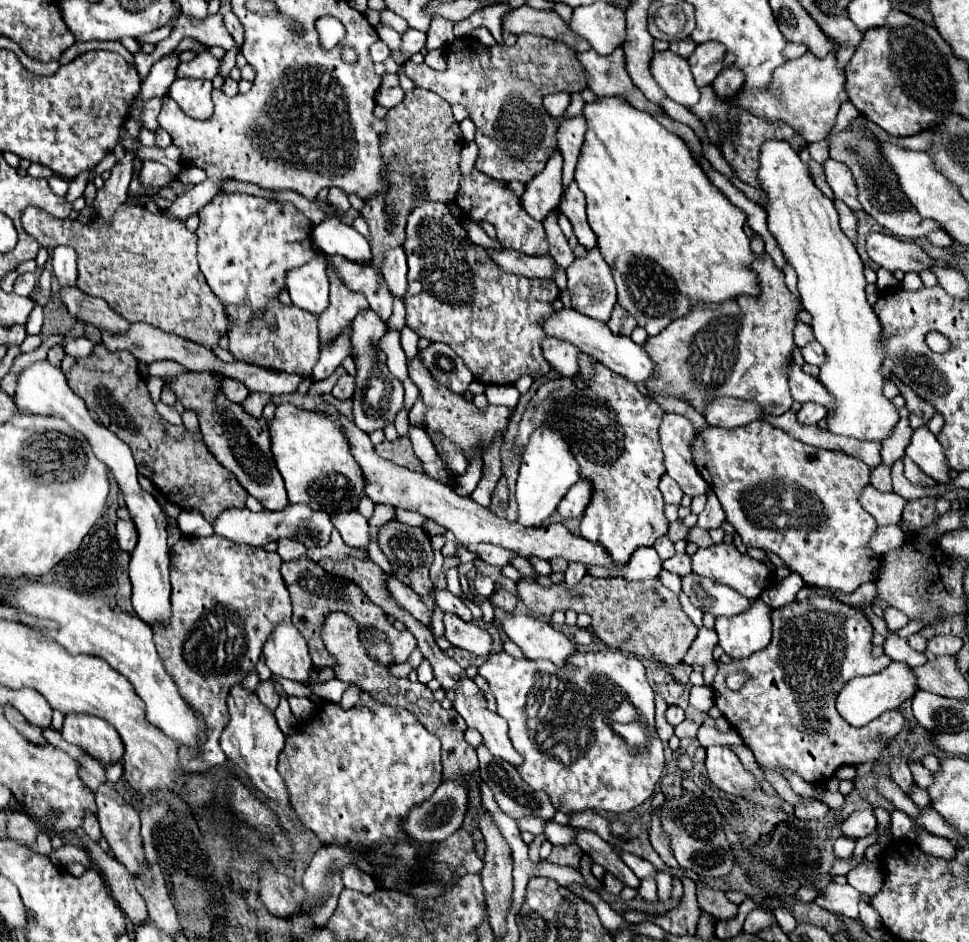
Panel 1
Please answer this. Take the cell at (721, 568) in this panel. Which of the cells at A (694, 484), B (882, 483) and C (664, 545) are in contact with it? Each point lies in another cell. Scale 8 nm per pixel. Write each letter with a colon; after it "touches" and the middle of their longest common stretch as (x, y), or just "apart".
A: apart
B: apart
C: apart

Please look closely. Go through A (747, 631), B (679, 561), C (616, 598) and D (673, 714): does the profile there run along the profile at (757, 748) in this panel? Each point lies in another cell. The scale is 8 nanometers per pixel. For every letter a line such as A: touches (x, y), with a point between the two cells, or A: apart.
A: touches (767, 645)
B: apart
C: apart
D: apart

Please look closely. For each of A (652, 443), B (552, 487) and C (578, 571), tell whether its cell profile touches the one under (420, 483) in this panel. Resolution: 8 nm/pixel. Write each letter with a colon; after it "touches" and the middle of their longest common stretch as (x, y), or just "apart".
A: touches (603, 548)
B: touches (527, 528)
C: touches (579, 562)

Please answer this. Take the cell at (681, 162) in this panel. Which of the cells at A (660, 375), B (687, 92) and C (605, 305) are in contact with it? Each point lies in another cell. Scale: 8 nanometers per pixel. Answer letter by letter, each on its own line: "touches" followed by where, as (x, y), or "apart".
A: touches (720, 302)
B: apart
C: touches (611, 272)

